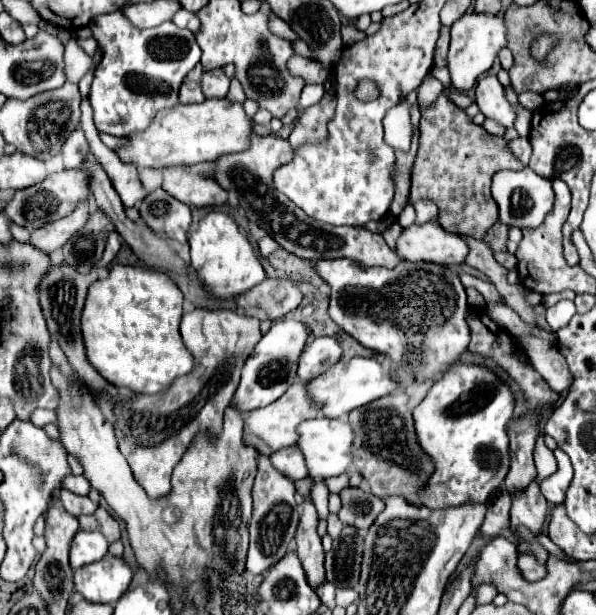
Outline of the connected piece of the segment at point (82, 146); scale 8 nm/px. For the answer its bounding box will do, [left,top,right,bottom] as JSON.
[63,127,89,169]

